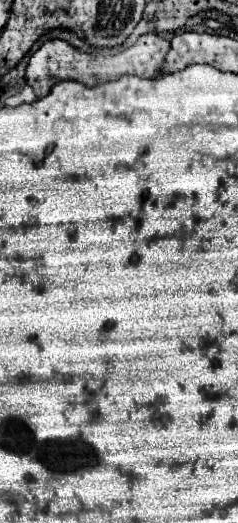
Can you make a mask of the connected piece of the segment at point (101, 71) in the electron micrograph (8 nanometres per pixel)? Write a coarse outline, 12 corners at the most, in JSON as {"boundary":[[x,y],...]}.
{"boundary":[[139,36],[121,54],[95,56],[51,38],[29,58],[37,98],[57,80],[89,86],[161,72],[169,40]]}

